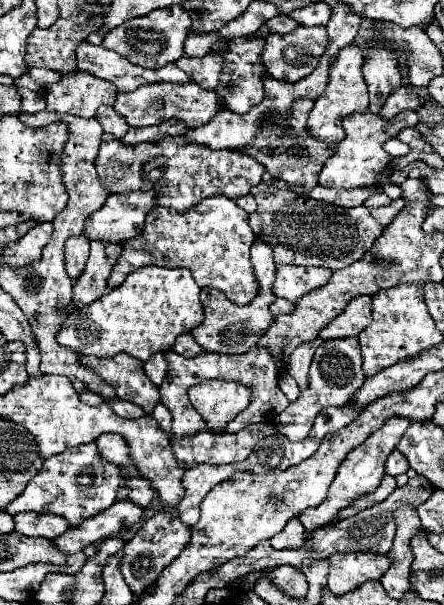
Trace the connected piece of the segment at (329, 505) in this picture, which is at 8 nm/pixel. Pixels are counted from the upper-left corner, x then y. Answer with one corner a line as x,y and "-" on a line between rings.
391,416
391,418
385,420
385,424
383,424
379,430
375,430
375,432
363,442
363,446
353,448
351,454
347,454
345,460
341,462
341,466
337,468
337,476
335,476
335,480
333,480
333,484
331,484
331,488
329,488
327,498
323,500
323,504
317,506
315,510
305,510
303,514
299,514
299,520
303,522
303,526
305,526
307,530
321,528
321,526
333,522
333,520
335,520
335,514
337,514
341,508
349,506
353,498
357,498
359,494
367,494
367,492
375,490
375,488
379,486
383,474
385,474
385,460
387,460
387,456
395,450
395,446
399,444
401,436
405,434
405,430
407,430
409,426
411,426
411,420
409,420
409,418

